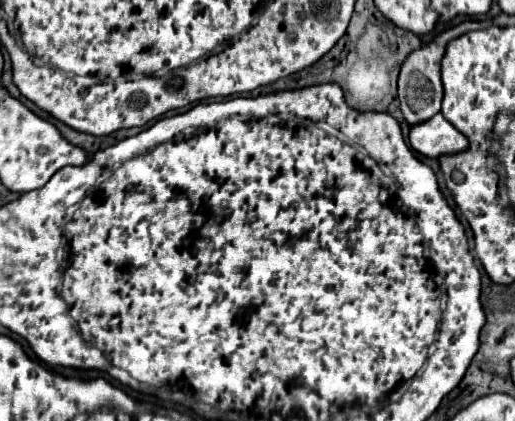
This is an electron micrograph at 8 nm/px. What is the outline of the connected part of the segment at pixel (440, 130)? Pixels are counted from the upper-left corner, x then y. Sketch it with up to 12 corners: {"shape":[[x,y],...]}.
{"shape":[[441,114],[411,128],[409,142],[427,158],[457,154],[469,140]]}

